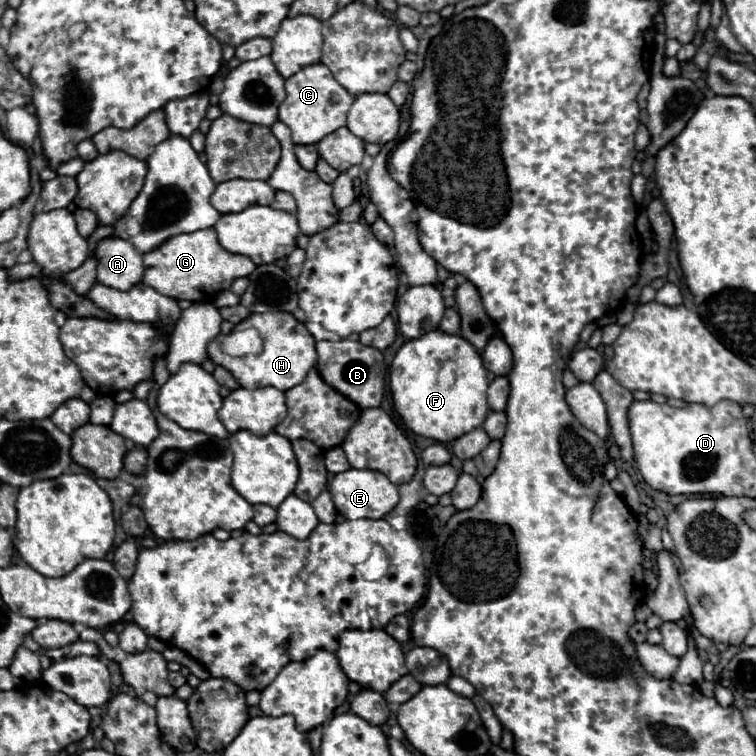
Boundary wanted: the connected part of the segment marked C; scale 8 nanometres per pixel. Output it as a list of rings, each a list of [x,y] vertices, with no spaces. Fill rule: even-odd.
[[[323,63],[303,67],[299,73],[285,81],[285,89],[287,97],[279,105],[279,121],[283,121],[291,129],[295,145],[315,145],[335,129],[343,127],[347,111],[355,101],[355,97],[335,81],[331,71]]]

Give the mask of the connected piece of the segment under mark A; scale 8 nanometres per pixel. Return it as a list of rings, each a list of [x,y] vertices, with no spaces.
[[[107,237],[97,243],[93,255],[97,259],[97,281],[101,285],[127,291],[141,283],[145,271],[143,259],[129,241]]]

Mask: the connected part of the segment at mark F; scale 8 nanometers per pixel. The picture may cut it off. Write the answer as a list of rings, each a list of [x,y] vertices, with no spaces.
[[[439,329],[407,341],[397,351],[389,367],[389,385],[393,405],[405,425],[413,433],[439,443],[449,443],[463,433],[481,427],[489,413],[485,397],[487,371],[479,353],[463,337]]]

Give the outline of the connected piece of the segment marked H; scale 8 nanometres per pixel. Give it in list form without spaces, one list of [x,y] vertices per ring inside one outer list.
[[[251,313],[245,321],[235,325],[235,331],[243,331],[243,329],[249,329],[249,327],[255,327],[265,339],[263,351],[259,355],[247,355],[247,357],[229,357],[229,355],[225,355],[219,349],[221,335],[215,337],[207,347],[209,359],[215,365],[223,365],[227,371],[231,371],[241,387],[257,389],[257,387],[271,385],[279,391],[287,391],[287,389],[299,385],[305,379],[307,371],[317,363],[313,335],[291,313]]]

